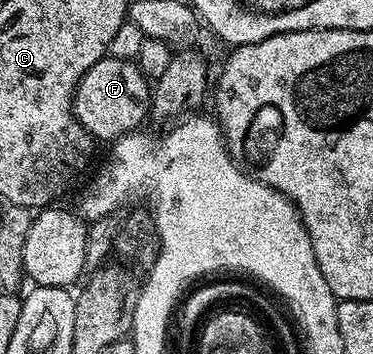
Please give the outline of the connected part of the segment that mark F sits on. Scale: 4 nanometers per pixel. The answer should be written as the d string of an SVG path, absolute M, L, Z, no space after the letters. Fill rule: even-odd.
M108 56L97 60L97 64L93 64L85 76L81 76L75 89L73 109L77 120L91 133L92 138L111 144L116 138L136 133L142 127L139 125L143 117L147 118L152 109L152 89L152 83L138 61Z

